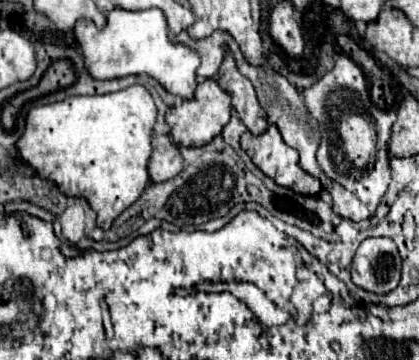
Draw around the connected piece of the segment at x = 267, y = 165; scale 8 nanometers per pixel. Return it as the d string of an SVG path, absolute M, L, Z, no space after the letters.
M271 124L271 126L269 126L263 134L259 134L259 136L253 136L251 132L245 132L245 134L241 136L241 148L251 156L251 160L255 162L255 166L259 166L259 168L261 168L269 178L273 178L279 186L291 188L291 190L295 190L295 192L299 192L299 194L305 194L305 196L317 196L317 194L321 192L321 182L319 182L317 178L309 176L309 174L297 164L299 154L283 142L283 138L281 138L281 134L279 134L279 130L277 130L275 124Z

